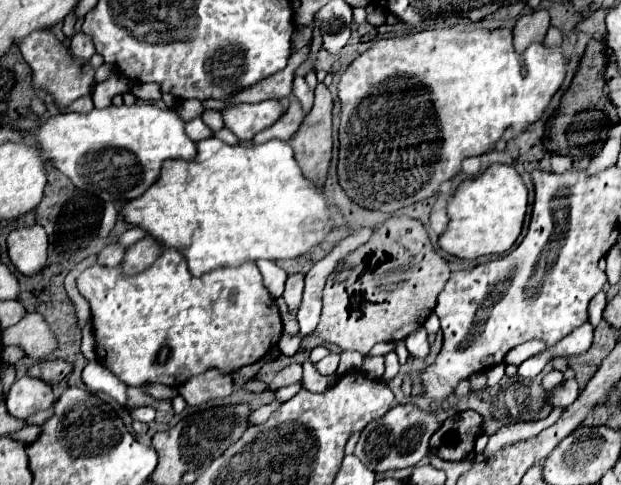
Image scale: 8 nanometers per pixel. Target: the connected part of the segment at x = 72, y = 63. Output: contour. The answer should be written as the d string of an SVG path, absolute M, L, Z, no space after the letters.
M51 29L33 31L31 35L17 41L17 47L33 71L33 87L49 93L55 99L55 105L59 109L71 105L75 99L89 95L93 91L95 67L89 61L81 61L81 59L71 57L69 49L53 35Z

